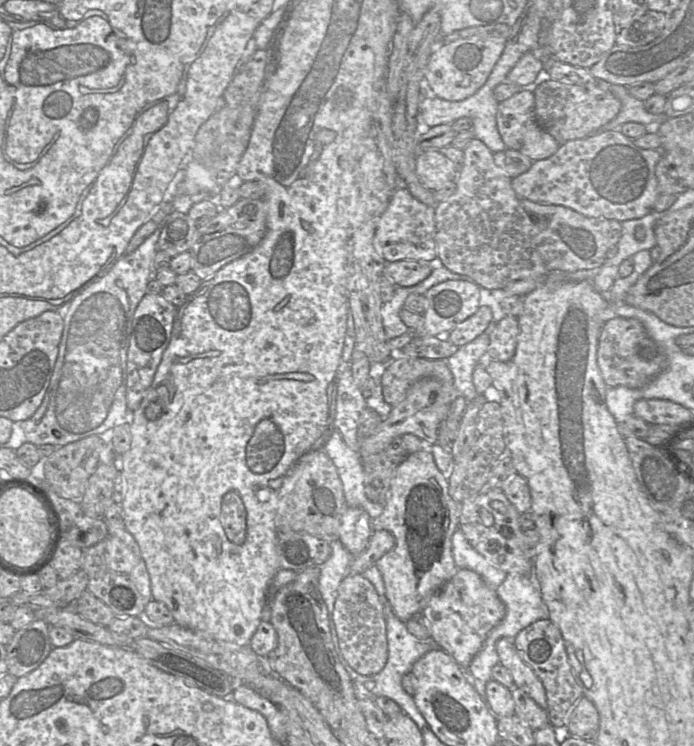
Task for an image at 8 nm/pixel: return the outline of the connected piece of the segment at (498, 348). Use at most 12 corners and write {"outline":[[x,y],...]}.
{"outline":[[504,316],[490,333],[486,361],[515,354],[518,317]]}

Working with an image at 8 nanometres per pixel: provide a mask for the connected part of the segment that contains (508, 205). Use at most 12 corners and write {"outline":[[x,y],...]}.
{"outline":[[473,138],[437,256],[481,288],[599,269],[620,221],[520,197]]}

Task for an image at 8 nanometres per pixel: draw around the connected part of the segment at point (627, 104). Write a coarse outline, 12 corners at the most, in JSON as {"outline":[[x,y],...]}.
{"outline":[[598,80],[621,102],[619,113],[598,132],[620,129],[627,122],[657,131],[668,117],[646,111],[644,101],[623,85]]}

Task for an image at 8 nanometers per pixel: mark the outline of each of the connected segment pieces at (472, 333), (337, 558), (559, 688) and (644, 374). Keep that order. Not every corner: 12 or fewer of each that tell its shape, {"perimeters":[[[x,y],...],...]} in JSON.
{"perimeters":[[[481,305],[445,338],[464,346],[485,332],[493,320]],[[338,538],[319,567],[318,587],[333,611],[338,587],[349,573],[354,556]],[[551,619],[513,642],[543,684],[550,725],[567,724],[583,696]],[[639,320],[604,323],[597,364],[608,387],[641,388],[663,351]]]}

